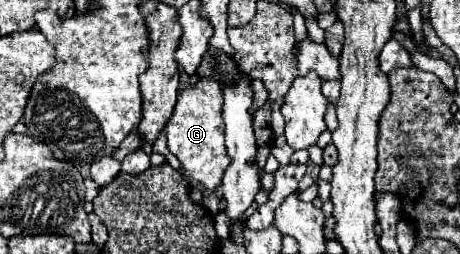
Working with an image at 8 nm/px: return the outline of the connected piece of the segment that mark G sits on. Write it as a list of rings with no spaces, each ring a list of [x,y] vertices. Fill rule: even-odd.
[[[202,78],[196,86],[190,86],[178,94],[176,108],[166,122],[166,136],[170,152],[180,160],[184,174],[200,182],[204,188],[214,190],[222,182],[222,174],[230,164],[224,148],[224,122],[222,122],[222,86],[212,78]]]

